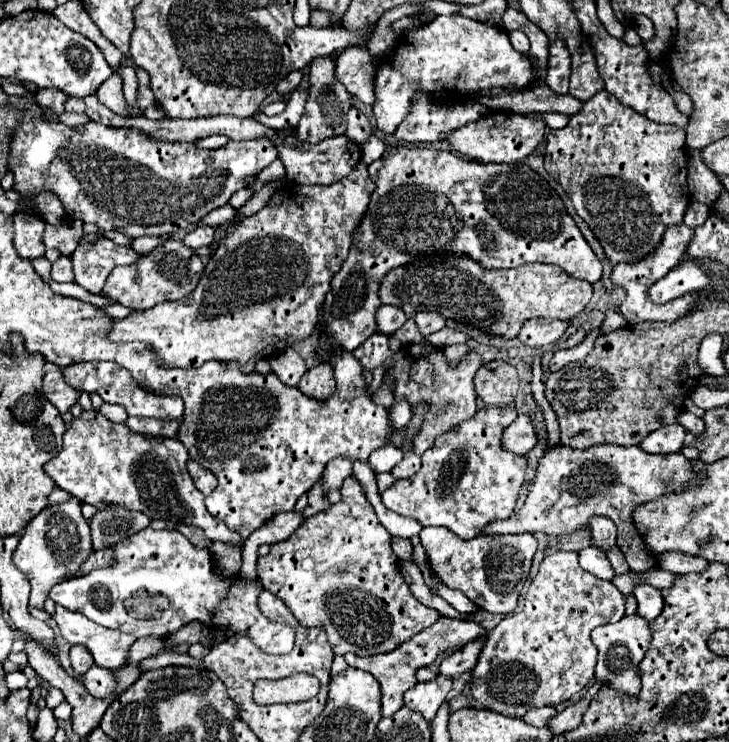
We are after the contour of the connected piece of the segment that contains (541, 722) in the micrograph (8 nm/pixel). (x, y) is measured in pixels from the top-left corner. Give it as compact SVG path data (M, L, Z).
M544 706L540 710L530 710L530 714L526 714L526 722L532 724L532 726L548 726L548 720L556 714L556 708L550 708L550 706Z

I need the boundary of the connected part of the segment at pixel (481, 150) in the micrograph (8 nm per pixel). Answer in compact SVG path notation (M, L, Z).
M490 112L454 132L446 138L454 150L460 154L470 156L478 162L520 162L526 156L534 152L534 148L542 142L546 124L540 118L530 118L522 114L510 114L510 112Z

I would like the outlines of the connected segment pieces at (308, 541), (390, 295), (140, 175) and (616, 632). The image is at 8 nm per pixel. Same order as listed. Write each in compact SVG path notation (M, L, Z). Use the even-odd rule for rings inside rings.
M352 476L342 486L342 500L330 510L310 516L286 542L270 546L270 554L258 558L258 578L264 588L276 594L302 626L318 626L328 634L334 654L352 652L356 656L376 656L392 652L396 646L426 630L442 614L420 604L398 570L398 558L390 548L390 532L378 522L372 504L366 500L362 486Z
M444 254L430 260L428 266L392 268L380 282L378 296L382 304L398 306L408 318L416 312L440 310L444 318L452 318L482 332L512 340L522 324L530 318L570 320L580 314L592 298L592 284L572 280L558 266L524 264L520 268L486 270L470 256Z
M24 114L22 122L16 126L10 148L12 154L8 166L14 172L14 188L20 194L30 196L38 190L52 190L58 194L70 218L76 216L76 220L98 224L100 230L118 230L130 238L162 236L184 230L214 208L228 204L234 192L248 186L248 178L256 178L278 158L278 150L270 138L230 140L226 146L216 150L198 150L192 144L150 142L150 138L142 138L138 130L108 128L96 122L70 128L66 124L48 122L42 116L32 118L30 114Z
M636 614L624 616L616 624L606 624L606 626L594 628L592 642L598 648L598 664L596 664L594 678L598 682L602 682L604 686L610 686L610 688L626 694L628 698L636 698L640 692L638 666L640 666L640 662L650 646L650 638L652 636L650 636L648 622L644 618L636 618Z

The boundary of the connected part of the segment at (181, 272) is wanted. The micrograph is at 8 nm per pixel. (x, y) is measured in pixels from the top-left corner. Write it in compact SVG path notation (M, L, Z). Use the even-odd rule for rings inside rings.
M168 240L166 244L158 246L154 252L142 256L134 266L124 266L114 270L106 280L102 296L114 298L118 304L128 306L132 310L148 310L160 302L178 300L190 294L190 290L194 290L194 286L198 284L202 270L204 264L194 254L194 250L190 250L182 242Z

